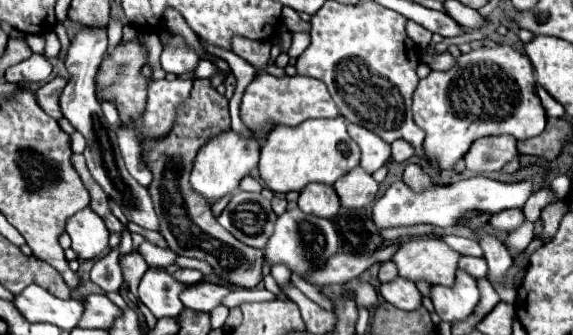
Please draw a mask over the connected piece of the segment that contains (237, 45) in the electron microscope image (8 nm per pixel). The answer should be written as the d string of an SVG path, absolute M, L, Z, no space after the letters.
M234 37L232 39L232 51L236 55L240 55L242 59L246 59L248 63L252 63L256 69L264 69L270 75L286 75L284 69L270 65L268 63L268 53L270 53L270 45L268 41L252 41L252 39L242 39L242 37Z

